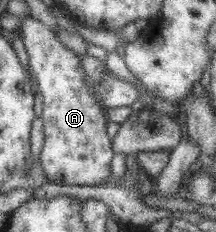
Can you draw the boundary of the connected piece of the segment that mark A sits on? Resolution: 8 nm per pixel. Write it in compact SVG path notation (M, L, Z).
M32 16L19 18L29 67L42 99L43 145L39 163L49 182L63 185L107 184L111 176L111 137L105 130L106 110L88 93L80 57L62 46L50 28Z

